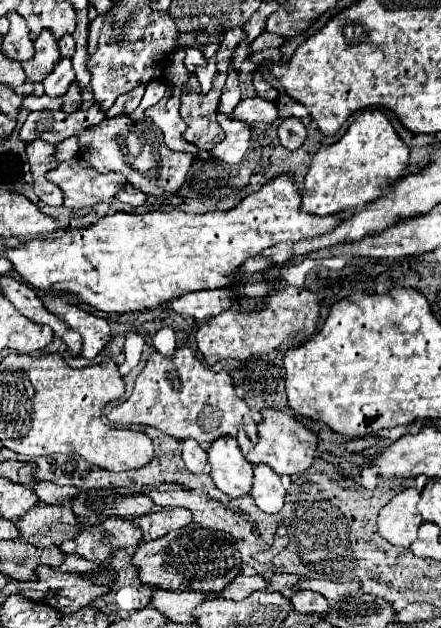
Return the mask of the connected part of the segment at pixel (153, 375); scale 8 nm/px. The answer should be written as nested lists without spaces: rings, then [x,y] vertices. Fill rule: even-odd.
[[[185,346],[171,356],[153,352],[137,376],[133,394],[125,402],[109,404],[105,416],[115,424],[147,424],[177,440],[195,438],[203,450],[219,436],[235,436],[241,426],[249,430],[253,424],[249,406],[235,396],[229,372],[213,372]]]

